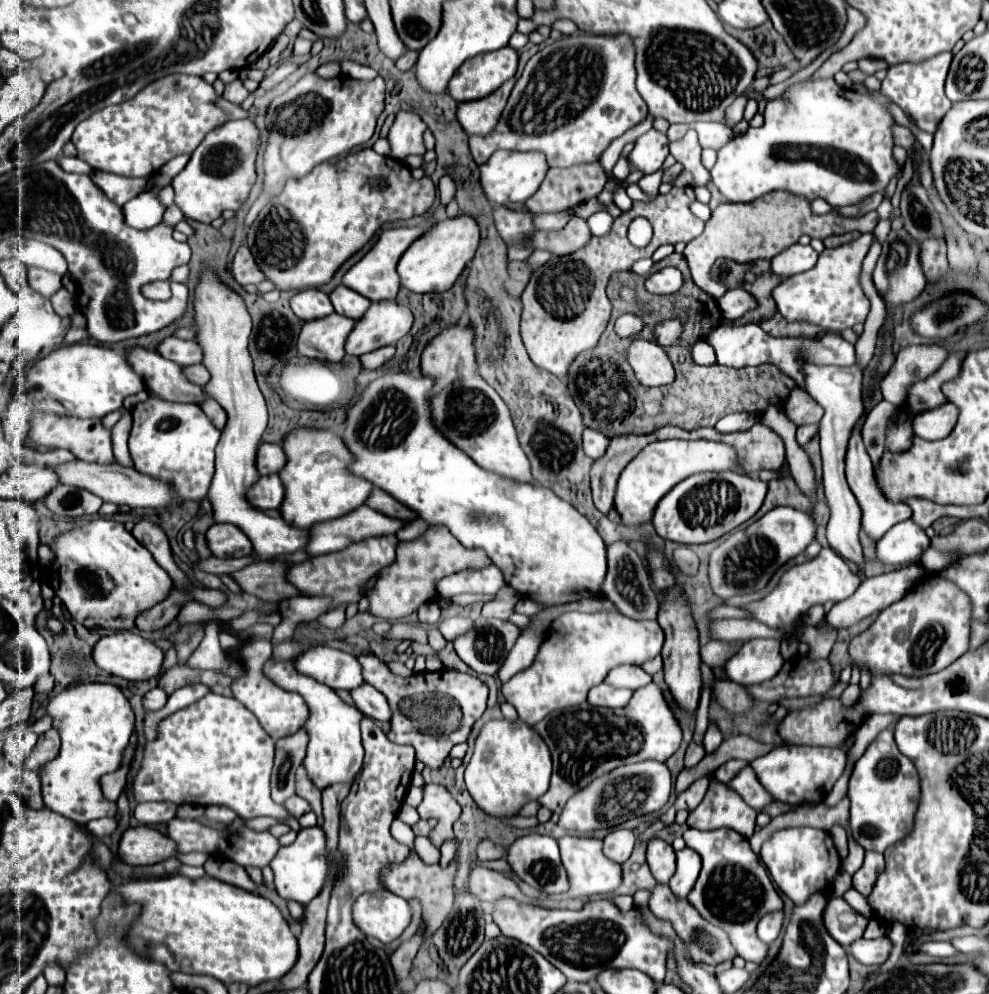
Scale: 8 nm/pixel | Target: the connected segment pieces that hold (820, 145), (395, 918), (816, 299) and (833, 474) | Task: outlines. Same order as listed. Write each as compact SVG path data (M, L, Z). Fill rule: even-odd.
M812 80L790 86L784 96L786 102L782 98L768 102L762 128L734 136L718 150L718 162L710 174L712 182L730 202L752 202L762 194L786 190L794 196L804 196L810 202L814 198L824 198L832 208L854 206L876 192L884 192L888 182L902 172L902 166L892 156L894 118L886 108L890 102L880 90L842 90L834 80Z
M388 890L366 892L352 904L354 924L372 938L388 944L396 940L410 924L412 910L408 902Z
M866 232L858 240L842 244L838 248L826 248L812 270L782 280L782 284L772 290L778 312L786 320L804 320L828 332L842 332L844 328L852 328L854 324L864 322L870 312L870 302L860 288L858 276L862 260L868 254L872 242L874 234Z
M806 364L804 374L806 374L806 392L824 408L824 416L820 420L820 448L822 448L822 462L824 462L824 490L826 490L828 508L830 508L828 544L844 560L854 562L862 570L864 554L858 540L860 506L856 504L856 498L844 476L844 456L846 456L846 446L848 446L848 436L852 432L852 426L864 414L864 402L862 402L864 370L858 364L850 368Z

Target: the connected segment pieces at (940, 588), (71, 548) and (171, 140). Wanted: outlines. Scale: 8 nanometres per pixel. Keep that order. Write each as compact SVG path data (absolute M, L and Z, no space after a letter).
M936 580L932 588L916 588L882 610L876 622L850 644L854 664L866 664L872 674L934 674L968 652L972 604L950 580Z
M96 518L80 528L60 534L50 544L56 552L52 564L52 590L62 598L70 616L86 628L132 630L136 616L164 600L172 590L170 576L156 564L152 554L110 518Z
M168 74L148 84L134 98L82 120L72 134L72 144L78 150L78 158L94 170L128 178L150 178L174 156L192 154L202 138L216 126L248 116L250 112L236 104L230 104L230 112L224 112L218 94L204 78Z

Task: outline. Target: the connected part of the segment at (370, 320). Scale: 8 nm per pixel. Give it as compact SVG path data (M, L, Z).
M390 300L372 302L368 312L356 320L356 328L344 344L346 354L362 356L376 348L396 344L412 328L412 312Z

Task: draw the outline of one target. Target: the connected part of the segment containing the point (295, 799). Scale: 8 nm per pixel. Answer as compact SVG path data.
M292 796L292 798L288 798L282 806L284 806L286 812L288 812L290 816L294 816L294 818L300 818L302 814L310 812L310 804L308 804L304 798L300 798L300 796Z

